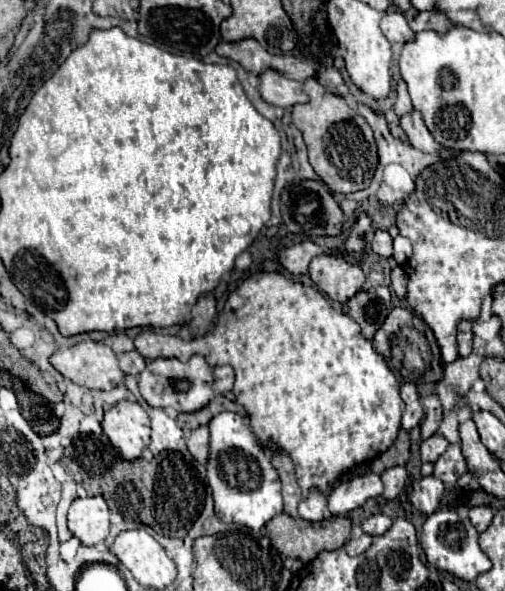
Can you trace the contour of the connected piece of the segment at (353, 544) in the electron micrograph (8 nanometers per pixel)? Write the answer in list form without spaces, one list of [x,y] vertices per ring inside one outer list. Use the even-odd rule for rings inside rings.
[[[362,534],[360,538],[352,538],[350,542],[346,542],[344,550],[346,550],[350,556],[358,556],[358,554],[364,554],[364,552],[370,548],[370,542],[372,542],[372,536]]]

